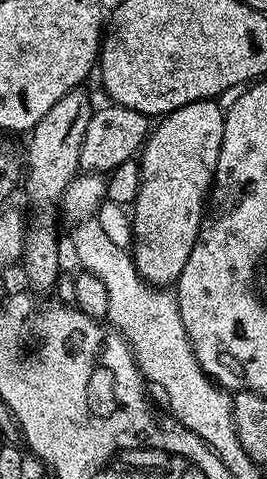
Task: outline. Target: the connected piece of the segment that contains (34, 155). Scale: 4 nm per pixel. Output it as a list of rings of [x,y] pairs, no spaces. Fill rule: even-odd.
[[[80,89],[68,91],[66,97],[62,97],[62,101],[58,101],[58,105],[54,105],[54,109],[50,109],[30,131],[32,140],[28,143],[28,163],[26,159],[26,178],[22,183],[22,191],[24,187],[29,201],[40,211],[34,212],[32,219],[30,215],[27,220],[22,264],[24,263],[24,275],[28,278],[27,286],[37,287],[32,288],[37,292],[51,292],[62,277],[60,247],[56,244],[56,215],[48,210],[63,200],[70,181],[80,171],[82,137],[86,137],[86,125],[90,125],[94,110],[94,103],[82,92]]]

